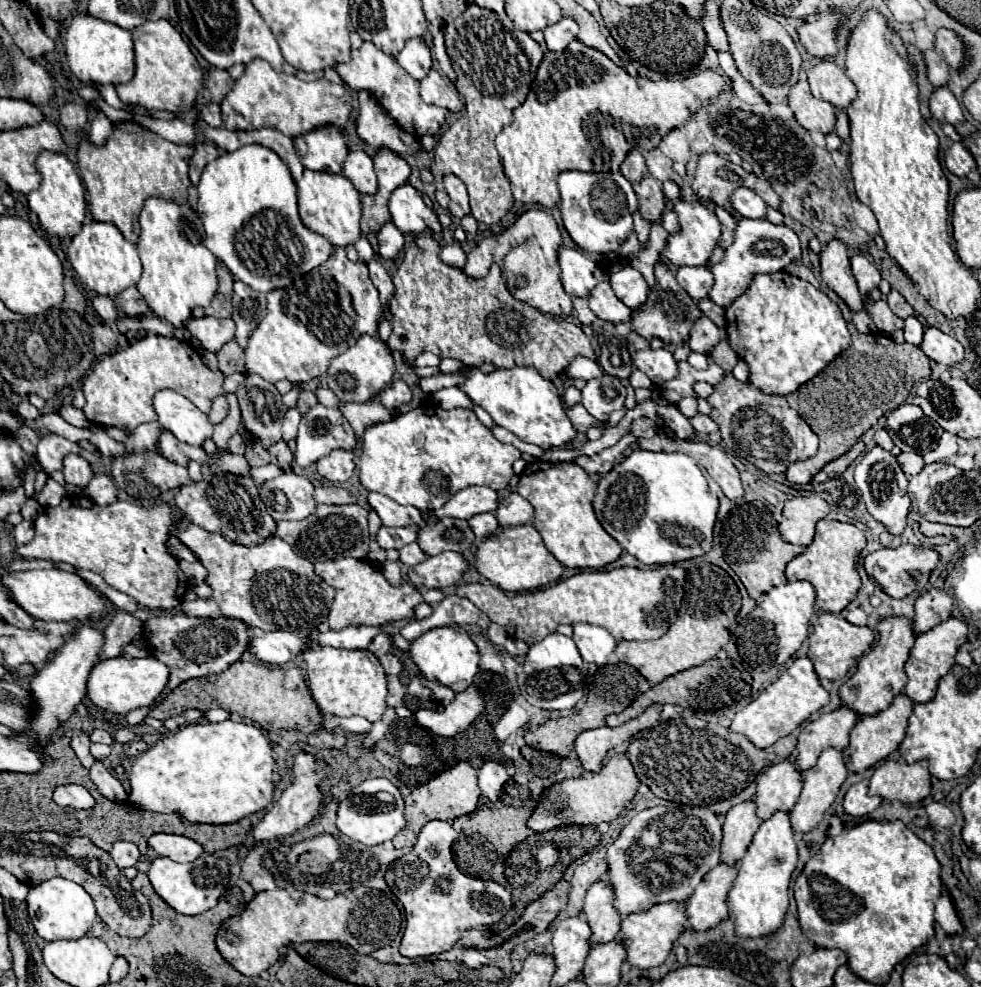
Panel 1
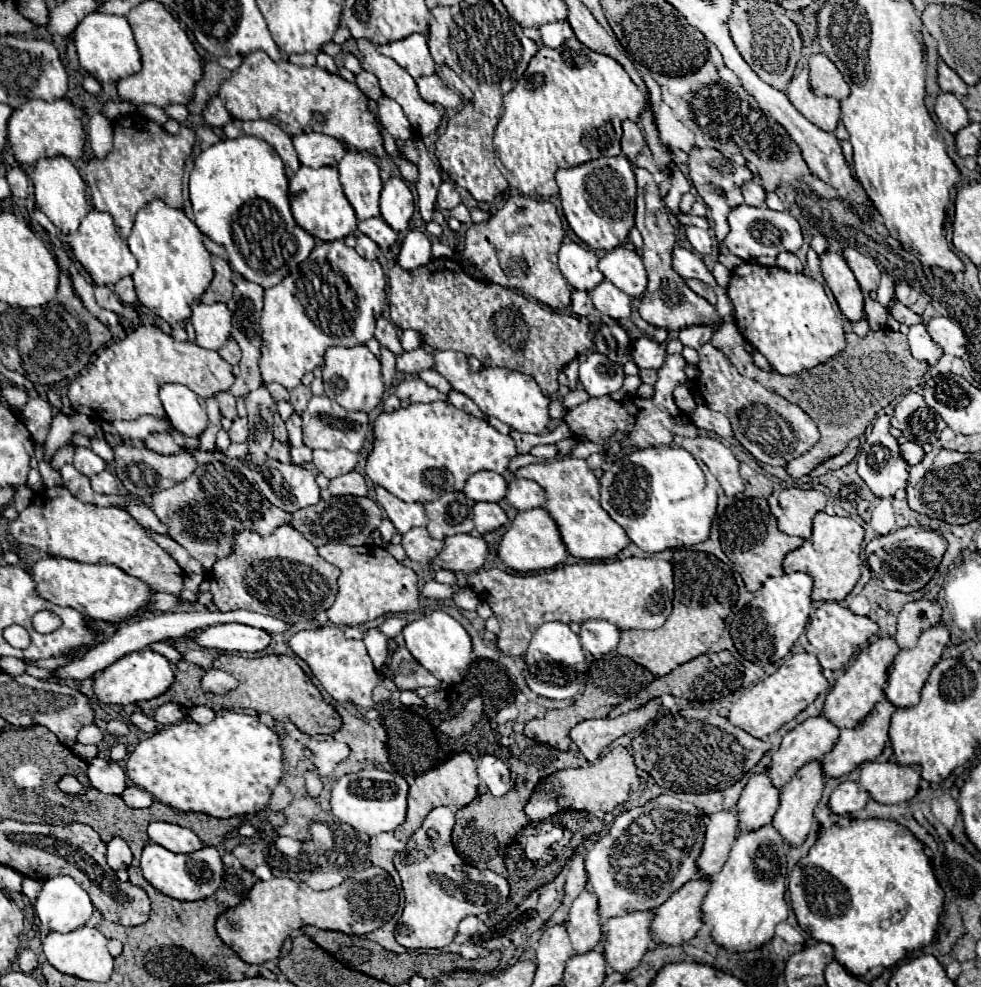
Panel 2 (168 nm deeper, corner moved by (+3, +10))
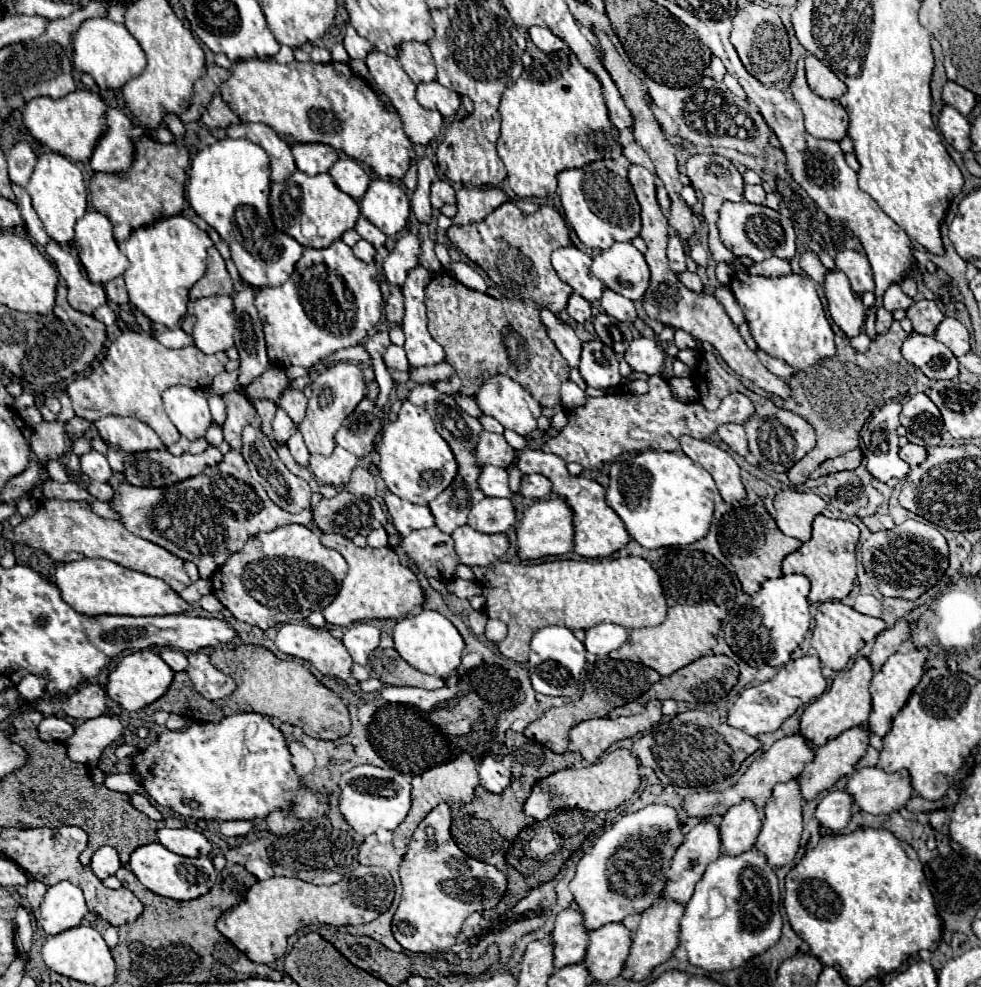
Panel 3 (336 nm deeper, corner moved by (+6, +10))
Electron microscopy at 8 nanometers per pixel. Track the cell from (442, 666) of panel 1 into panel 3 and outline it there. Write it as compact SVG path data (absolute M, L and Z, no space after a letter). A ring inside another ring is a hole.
M423 610L417 616L399 620L393 630L393 642L399 656L407 660L413 668L417 668L419 672L443 678L443 680L449 680L451 676L457 674L461 666L461 652L465 648L465 642L459 630L443 614L435 610Z

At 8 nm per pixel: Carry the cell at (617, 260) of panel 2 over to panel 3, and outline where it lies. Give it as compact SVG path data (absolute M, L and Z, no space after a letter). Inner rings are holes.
M615 242L593 258L591 272L613 292L629 300L641 300L649 286L649 268L643 254L631 242Z

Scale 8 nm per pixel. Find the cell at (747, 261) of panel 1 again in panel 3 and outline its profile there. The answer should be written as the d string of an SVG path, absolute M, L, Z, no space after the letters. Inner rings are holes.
M725 202L719 210L717 228L723 244L739 258L749 256L751 260L755 258L767 260L771 256L779 256L791 260L795 256L795 230L791 220L767 206L751 202Z

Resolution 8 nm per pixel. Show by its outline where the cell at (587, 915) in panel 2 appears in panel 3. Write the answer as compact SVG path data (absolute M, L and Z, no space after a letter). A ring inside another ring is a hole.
M575 904L557 914L551 938L555 944L557 968L581 962L585 958L589 930L583 926L583 912Z

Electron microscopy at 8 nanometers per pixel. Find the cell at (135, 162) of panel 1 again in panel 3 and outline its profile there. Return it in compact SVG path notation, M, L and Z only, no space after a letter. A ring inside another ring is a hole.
M147 134L137 138L133 144L135 144L135 160L125 174L95 172L89 182L91 204L97 208L97 212L101 212L111 220L117 242L123 242L131 234L131 230L151 224L161 214L165 216L181 214L187 204L185 170L189 166L189 148L181 140L161 144Z

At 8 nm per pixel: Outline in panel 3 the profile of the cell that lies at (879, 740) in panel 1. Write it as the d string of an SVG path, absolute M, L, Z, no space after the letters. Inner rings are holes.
M853 726L853 728L845 730L843 734L839 734L837 738L829 740L827 744L819 746L817 754L815 754L815 760L803 768L803 780L801 780L801 774L799 774L799 786L801 786L803 798L813 800L817 794L833 788L833 784L841 776L853 774L855 764L865 756L867 748L869 748L869 730L867 730L867 726Z

